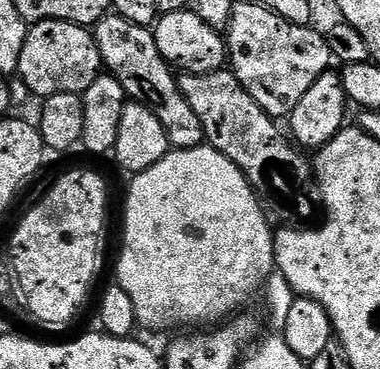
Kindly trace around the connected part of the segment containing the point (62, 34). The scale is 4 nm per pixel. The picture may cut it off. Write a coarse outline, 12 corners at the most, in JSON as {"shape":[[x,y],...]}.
{"shape":[[41,19],[17,75],[38,97],[82,95],[103,70],[88,28]]}

